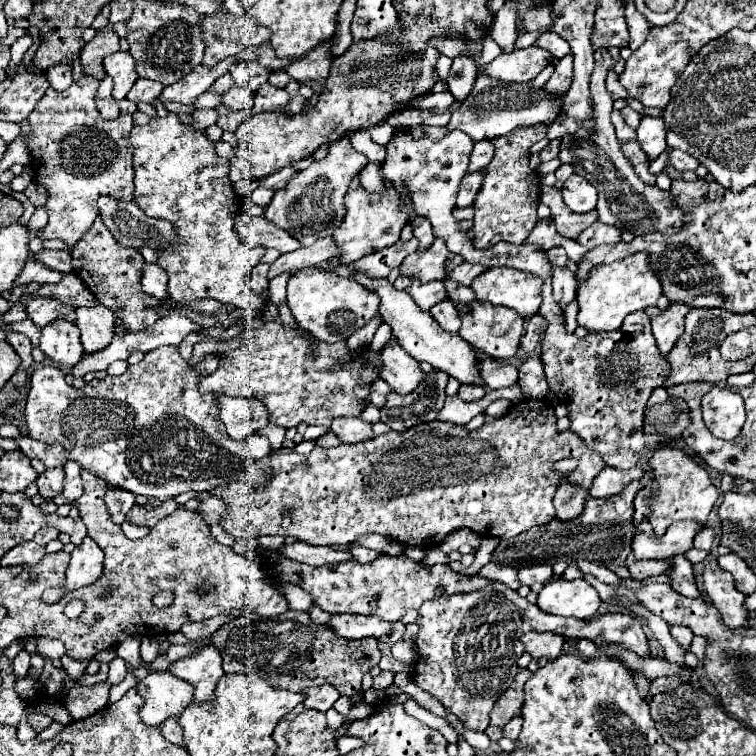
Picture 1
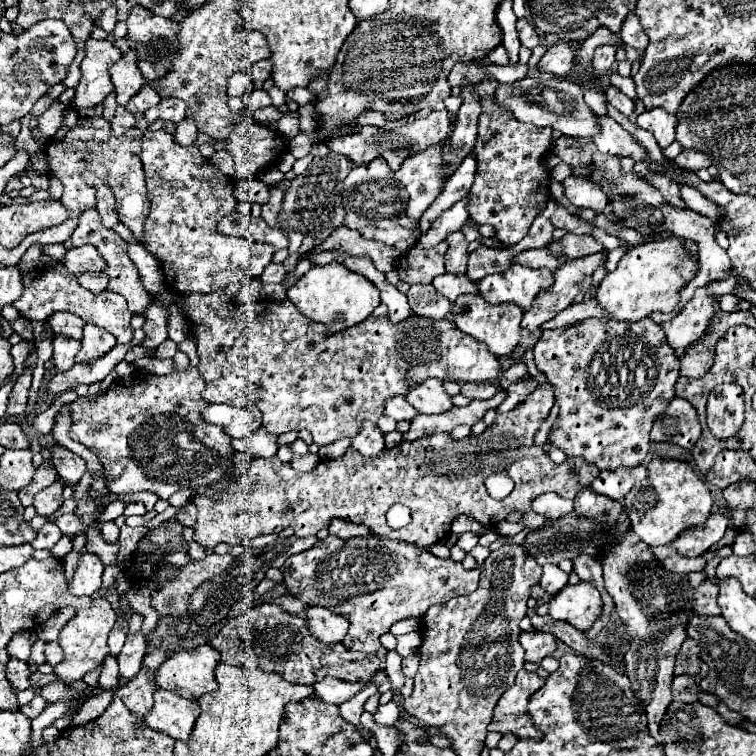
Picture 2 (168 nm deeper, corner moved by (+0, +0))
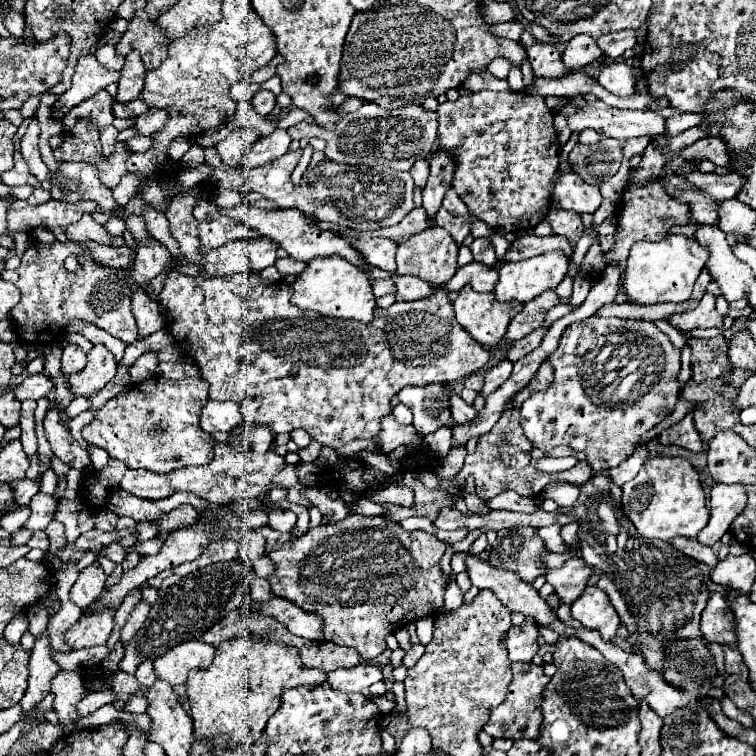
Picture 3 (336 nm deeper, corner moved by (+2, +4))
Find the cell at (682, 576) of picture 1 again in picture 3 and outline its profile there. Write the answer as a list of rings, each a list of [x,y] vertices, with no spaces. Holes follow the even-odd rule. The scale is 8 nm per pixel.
[[[712,593],[700,621],[700,631],[708,643],[720,643],[736,647],[736,619],[730,609],[730,603],[720,595]]]

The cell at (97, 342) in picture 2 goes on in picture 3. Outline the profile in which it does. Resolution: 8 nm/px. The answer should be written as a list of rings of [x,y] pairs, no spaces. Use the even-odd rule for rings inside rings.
[[[96,345],[88,353],[88,365],[68,377],[68,387],[74,393],[74,397],[92,397],[96,391],[100,391],[112,377],[116,375],[116,359],[104,345]]]

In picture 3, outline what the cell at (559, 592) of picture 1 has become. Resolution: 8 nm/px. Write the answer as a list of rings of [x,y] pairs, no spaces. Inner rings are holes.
[[[588,587],[570,609],[572,617],[586,629],[596,629],[604,641],[614,641],[622,621],[610,603],[610,597],[602,589]]]

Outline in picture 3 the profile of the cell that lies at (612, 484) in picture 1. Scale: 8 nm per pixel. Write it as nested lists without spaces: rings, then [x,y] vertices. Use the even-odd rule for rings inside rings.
[[[644,445],[638,447],[636,453],[632,453],[632,457],[628,457],[628,461],[624,461],[624,465],[618,465],[616,469],[610,469],[610,471],[608,471],[610,477],[612,477],[612,481],[614,481],[618,487],[622,487],[626,481],[634,479],[648,457],[650,457],[648,447],[644,447]]]

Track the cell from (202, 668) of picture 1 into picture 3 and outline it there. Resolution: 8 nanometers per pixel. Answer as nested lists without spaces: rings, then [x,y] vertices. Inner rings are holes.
[[[188,641],[172,647],[162,657],[154,661],[156,675],[170,685],[180,685],[186,681],[188,671],[204,669],[214,659],[214,647],[204,641]]]

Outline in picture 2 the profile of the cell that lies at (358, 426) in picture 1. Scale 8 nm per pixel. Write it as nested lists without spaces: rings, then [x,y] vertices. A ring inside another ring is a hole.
[[[366,421],[366,427],[352,439],[352,447],[366,457],[374,457],[384,449],[384,433],[378,429],[376,423]]]

